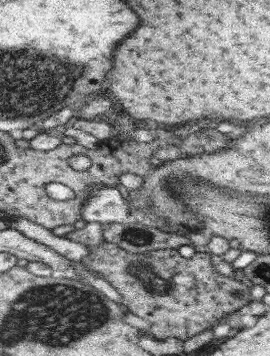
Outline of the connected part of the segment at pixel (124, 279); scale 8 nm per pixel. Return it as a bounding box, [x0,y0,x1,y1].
[81,241,252,340]

